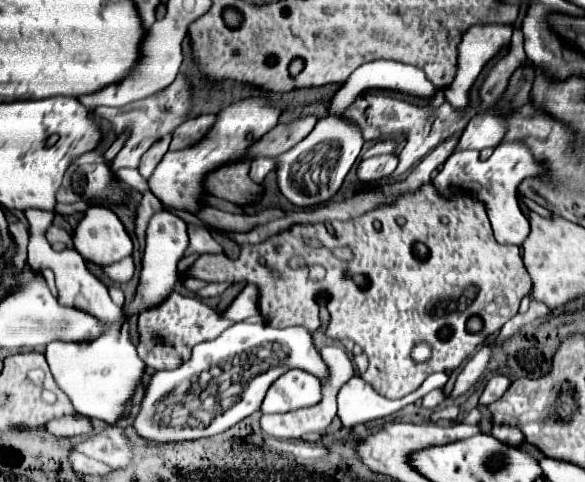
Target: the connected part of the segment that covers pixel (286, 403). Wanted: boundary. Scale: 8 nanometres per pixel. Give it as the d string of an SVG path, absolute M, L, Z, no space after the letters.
M292 369L268 389L262 403L262 413L284 413L314 407L316 403L320 403L320 397L320 381L306 371Z

